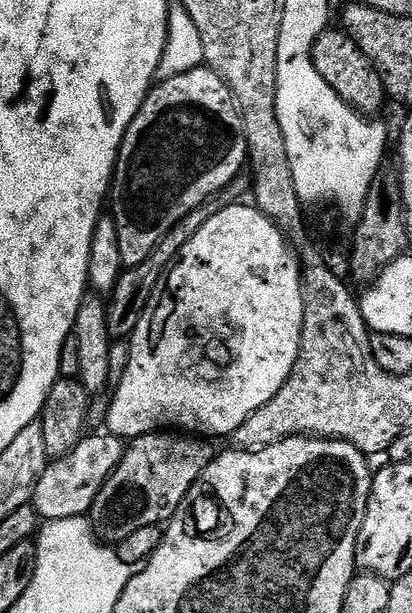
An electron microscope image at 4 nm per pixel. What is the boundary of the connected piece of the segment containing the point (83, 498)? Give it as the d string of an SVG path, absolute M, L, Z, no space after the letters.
M111 432L89 433L69 454L49 461L32 491L31 505L44 520L83 518L89 513L106 480L118 468L126 449L125 439Z

